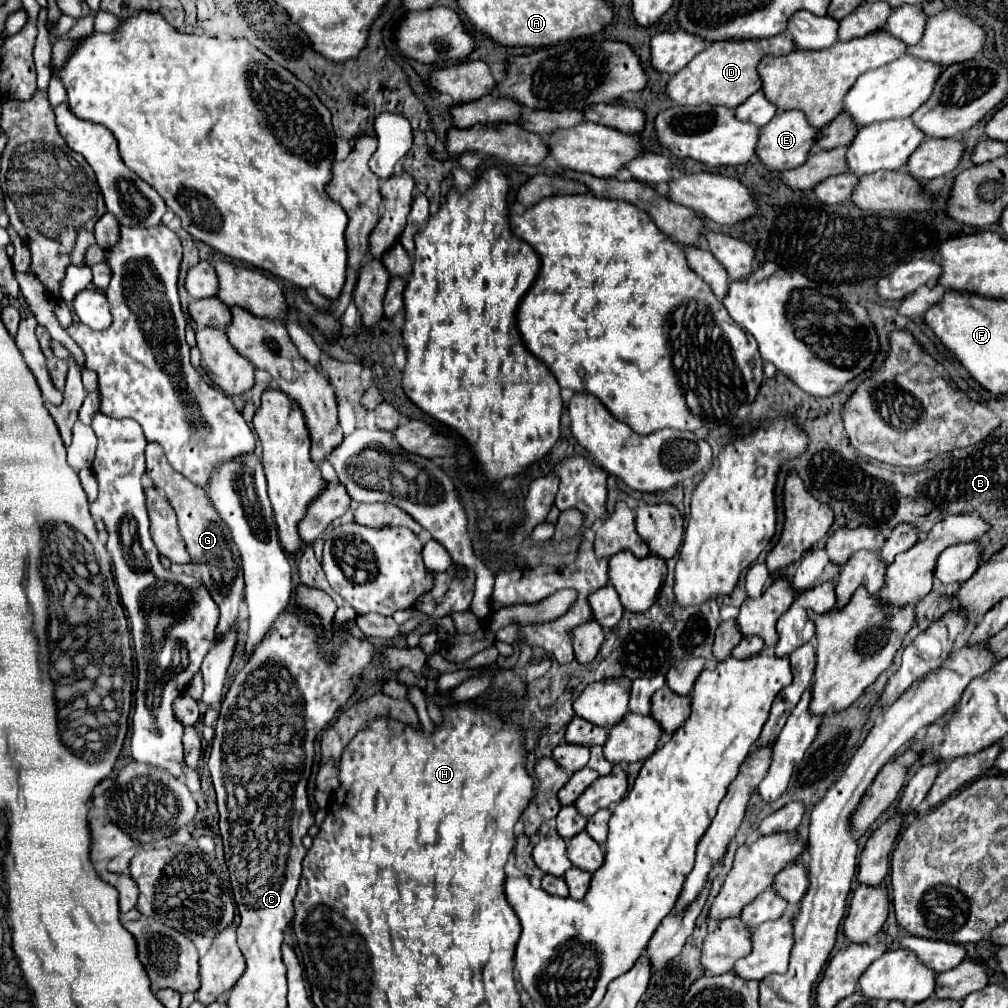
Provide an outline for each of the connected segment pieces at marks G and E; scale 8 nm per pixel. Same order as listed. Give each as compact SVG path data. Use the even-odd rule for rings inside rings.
M157 442L147 444L145 456L147 456L147 474L149 474L149 478L157 484L157 488L161 488L167 494L167 500L171 502L171 506L177 512L179 530L181 530L181 536L183 536L183 540L187 544L187 552L191 556L191 562L205 564L207 572L213 578L209 592L211 592L211 598L217 602L217 606L221 610L221 618L219 618L219 624L217 624L217 630L215 630L215 638L221 638L237 622L239 604L243 600L243 590L245 590L241 558L239 558L237 548L235 548L235 544L231 540L227 524L219 518L219 514L215 514L215 508L211 508L211 502L209 502L205 490L195 486L193 482L189 482L185 476L177 474L171 468L171 464L165 458L163 448Z
M785 110L785 112L779 112L767 126L761 128L757 156L759 156L759 160L769 170L781 172L781 170L797 168L797 166L801 166L807 160L813 144L817 142L817 134L819 134L819 128L811 126L809 120L805 118L805 114L801 110Z

